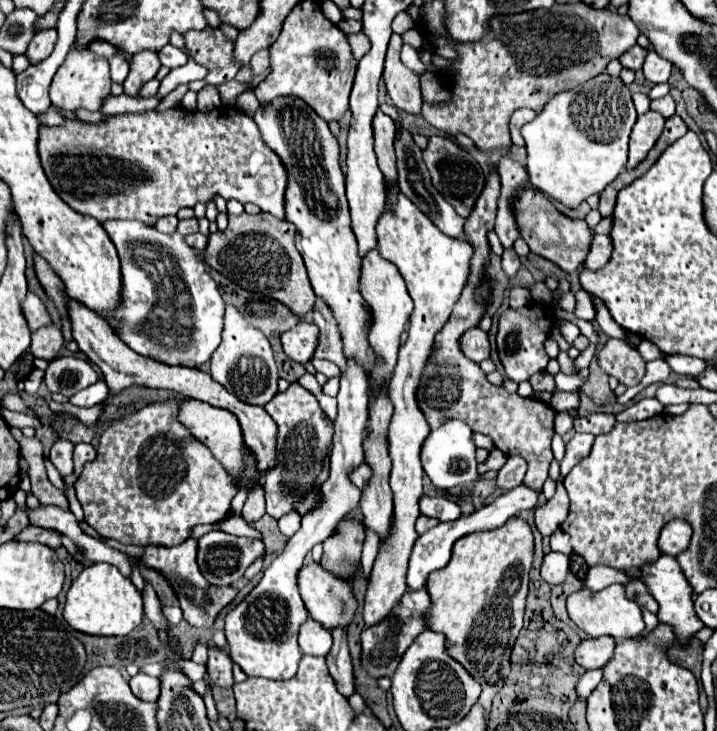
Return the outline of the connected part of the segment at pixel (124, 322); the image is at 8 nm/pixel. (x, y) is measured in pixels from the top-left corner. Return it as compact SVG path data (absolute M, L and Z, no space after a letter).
M136 220L102 224L120 254L124 288L120 308L102 312L116 336L134 352L170 366L198 368L220 346L224 302L218 282L178 232L162 234Z

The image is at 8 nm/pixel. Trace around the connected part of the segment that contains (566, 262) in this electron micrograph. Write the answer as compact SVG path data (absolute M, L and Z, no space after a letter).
M524 190L524 194L514 202L514 214L520 228L520 234L524 242L530 246L530 250L554 264L558 264L564 272L578 270L582 262L588 256L592 234L584 220L570 220L564 214L560 214L548 198L538 190Z

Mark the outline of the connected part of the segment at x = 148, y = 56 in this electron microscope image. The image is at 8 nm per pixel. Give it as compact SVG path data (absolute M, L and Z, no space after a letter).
M140 52L140 54L134 54L134 60L130 64L130 74L128 78L124 80L124 94L128 96L138 96L140 88L152 80L158 70L160 70L160 60L158 60L158 54L154 52Z

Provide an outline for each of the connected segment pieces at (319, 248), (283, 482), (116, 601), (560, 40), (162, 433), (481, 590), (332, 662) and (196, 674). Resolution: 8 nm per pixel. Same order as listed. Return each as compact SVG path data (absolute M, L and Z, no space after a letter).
M274 98L268 104L262 104L260 110L252 116L260 130L260 138L264 138L264 144L280 156L284 162L284 168L288 170L288 190L284 194L284 212L286 220L296 226L296 248L304 258L308 278L312 282L312 288L316 296L320 296L334 312L334 318L338 320L342 338L344 338L344 354L354 356L358 364L366 370L374 364L374 354L368 344L368 328L370 328L370 312L366 300L360 296L358 284L360 284L360 256L356 246L356 236L350 230L350 214L348 214L348 202L344 194L344 174L340 168L340 150L336 136L330 132L328 122L324 122L304 100L300 98Z
M298 382L290 384L284 394L276 394L264 408L278 424L278 462L276 468L264 476L266 514L280 518L282 514L290 512L294 500L302 500L302 494L310 490L318 480L326 456L326 446L334 434L334 426L324 416L314 394L302 388Z
M92 564L86 566L80 576L72 582L66 604L64 620L78 632L90 636L126 636L142 622L142 596L112 564Z
M570 2L570 4L554 4L552 8L514 14L514 16L496 16L492 18L486 38L482 42L472 44L452 44L460 58L454 60L454 76L450 78L452 88L452 102L450 104L438 104L422 106L422 116L436 128L444 130L446 134L456 136L458 132L466 134L476 148L480 150L496 150L496 148L508 148L508 120L514 110L518 108L532 108L536 112L542 112L546 102L556 96L558 92L572 90L586 80L602 74L606 70L606 64L614 58L620 58L626 50L630 50L640 36L640 30L630 20L630 16L620 16L608 8L594 10L590 6L584 6L582 2Z
M176 400L156 402L114 420L100 434L98 454L92 462L84 464L76 480L76 494L84 508L84 520L104 538L134 546L176 546L190 538L194 526L216 524L230 516L230 502L238 492L240 474L228 472L212 452L178 422L176 412Z
M514 516L496 530L460 538L448 566L428 574L426 590L432 606L424 614L426 628L444 634L448 654L480 682L480 702L486 712L510 674L510 652L522 628L532 552L532 530L522 518Z
M346 628L332 630L332 636L334 636L334 644L326 656L326 662L336 682L336 688L340 690L344 698L350 698L356 692L356 688L354 688L354 674L352 674L352 660L350 660L350 650L348 650Z
M190 659L181 661L179 667L193 681L203 680L207 673L205 665L196 664Z

